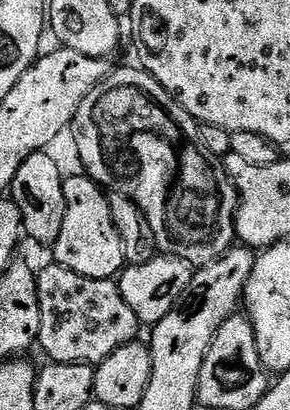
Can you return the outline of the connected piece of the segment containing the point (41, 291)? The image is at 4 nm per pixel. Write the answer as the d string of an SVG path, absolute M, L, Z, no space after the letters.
M50 264L37 274L37 300L41 308L41 328L39 329L38 349L43 349L52 362L61 364L81 364L98 367L106 358L113 356L117 348L136 341L140 337L141 323L139 317L125 304L121 296L118 281L110 278L90 278L58 264Z

